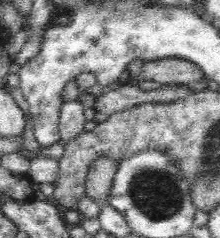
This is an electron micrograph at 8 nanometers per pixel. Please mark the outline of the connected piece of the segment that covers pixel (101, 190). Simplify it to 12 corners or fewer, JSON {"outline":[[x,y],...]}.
{"outline":[[106,157],[88,169],[85,192],[100,207],[109,192],[117,164]]}

